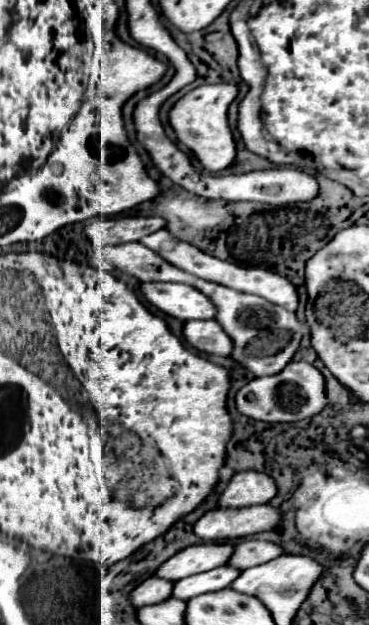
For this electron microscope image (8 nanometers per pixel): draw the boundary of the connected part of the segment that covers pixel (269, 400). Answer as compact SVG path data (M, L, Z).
M291 362L287 366L287 370L275 374L275 376L265 376L265 378L255 378L251 380L247 386L243 386L237 394L237 410L243 416L249 416L253 420L261 420L261 422L269 422L269 424L277 424L277 422L299 422L305 418L313 418L317 414L321 414L327 406L329 406L329 398L327 398L327 390L325 390L325 378L323 374L309 362Z

